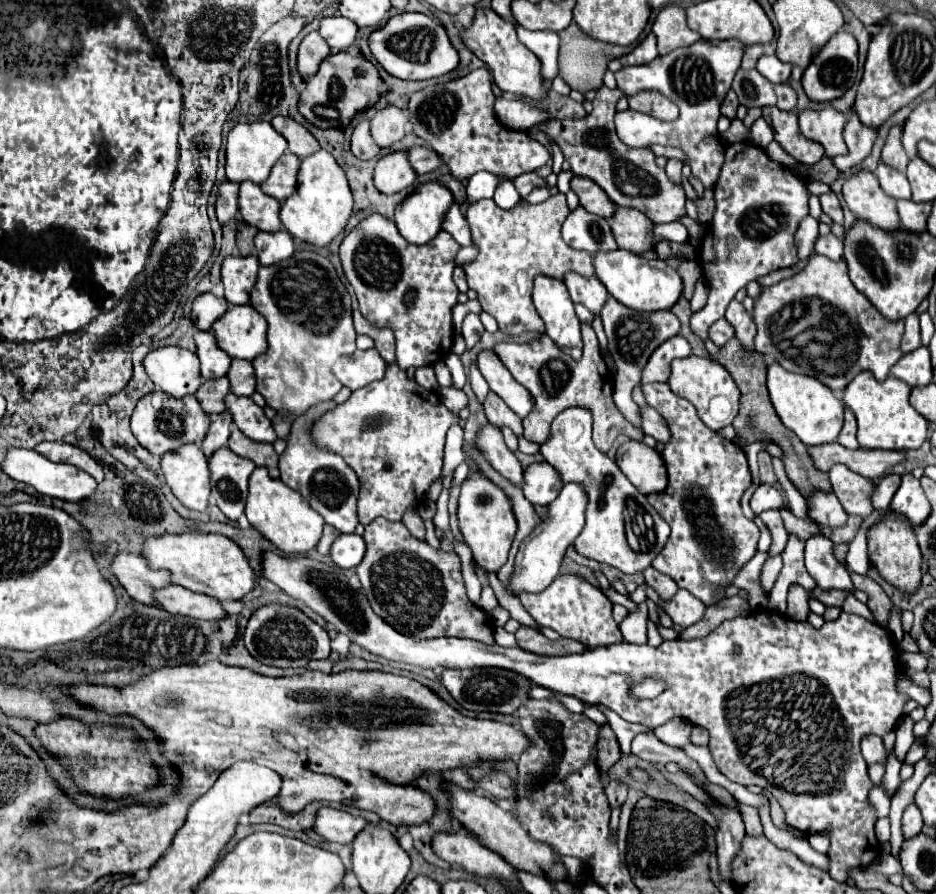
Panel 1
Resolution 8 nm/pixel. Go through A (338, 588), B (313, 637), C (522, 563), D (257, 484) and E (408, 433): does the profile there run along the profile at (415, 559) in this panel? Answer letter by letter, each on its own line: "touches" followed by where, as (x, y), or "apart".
A: touches (413, 637)
B: apart
C: apart
D: apart
E: touches (383, 517)

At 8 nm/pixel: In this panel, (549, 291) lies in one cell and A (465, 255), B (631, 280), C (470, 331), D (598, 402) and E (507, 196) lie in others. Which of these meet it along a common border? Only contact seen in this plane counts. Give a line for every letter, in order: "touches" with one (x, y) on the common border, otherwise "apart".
A: apart
B: apart
C: apart
D: touches (563, 351)
E: apart

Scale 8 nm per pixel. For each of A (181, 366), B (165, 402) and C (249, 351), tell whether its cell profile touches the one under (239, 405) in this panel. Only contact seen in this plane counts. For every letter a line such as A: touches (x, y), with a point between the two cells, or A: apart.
A: apart
B: apart
C: apart

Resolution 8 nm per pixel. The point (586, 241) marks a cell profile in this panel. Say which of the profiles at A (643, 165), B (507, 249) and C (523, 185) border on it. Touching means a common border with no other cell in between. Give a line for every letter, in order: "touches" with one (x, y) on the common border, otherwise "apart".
A: apart
B: touches (567, 243)
C: apart

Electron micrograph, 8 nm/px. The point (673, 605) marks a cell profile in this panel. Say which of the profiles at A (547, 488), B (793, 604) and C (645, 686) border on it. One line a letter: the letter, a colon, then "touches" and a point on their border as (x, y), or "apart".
A: apart
B: apart
C: apart

